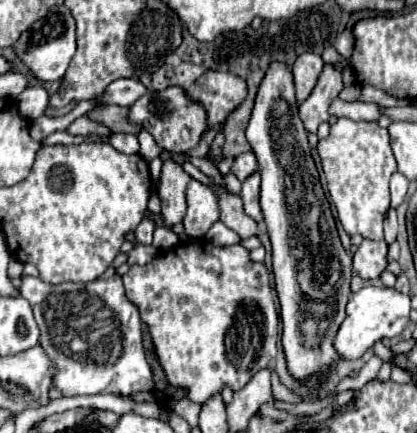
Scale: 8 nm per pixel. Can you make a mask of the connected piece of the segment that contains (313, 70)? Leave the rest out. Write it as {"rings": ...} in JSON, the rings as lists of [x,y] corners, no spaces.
{"rings":[[[305,52],[305,54],[297,56],[297,60],[293,64],[293,78],[295,78],[295,90],[297,90],[299,104],[305,98],[309,98],[309,94],[313,92],[323,66],[325,66],[323,58],[313,52]]]}

